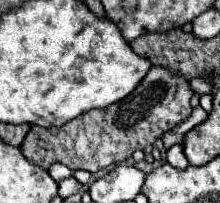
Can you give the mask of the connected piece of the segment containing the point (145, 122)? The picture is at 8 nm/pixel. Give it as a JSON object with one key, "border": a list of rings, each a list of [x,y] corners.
{"border":[[[152,66],[134,94],[128,94],[122,102],[116,102],[106,110],[90,110],[90,114],[82,114],[82,118],[74,118],[74,122],[60,128],[32,126],[22,142],[24,156],[44,168],[50,168],[52,162],[62,162],[72,170],[82,168],[98,172],[110,164],[128,160],[134,150],[144,150],[164,132],[186,120],[192,112],[192,94],[190,82],[182,74]]]}

